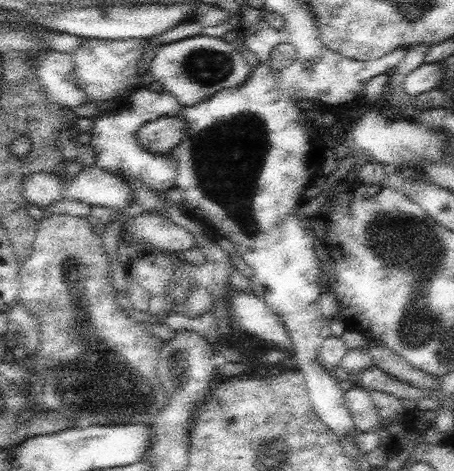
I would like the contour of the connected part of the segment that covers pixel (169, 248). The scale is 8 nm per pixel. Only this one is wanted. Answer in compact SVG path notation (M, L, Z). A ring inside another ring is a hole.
M146 212L124 221L122 234L126 242L147 242L166 252L190 250L196 246L190 230L175 224L170 218Z

